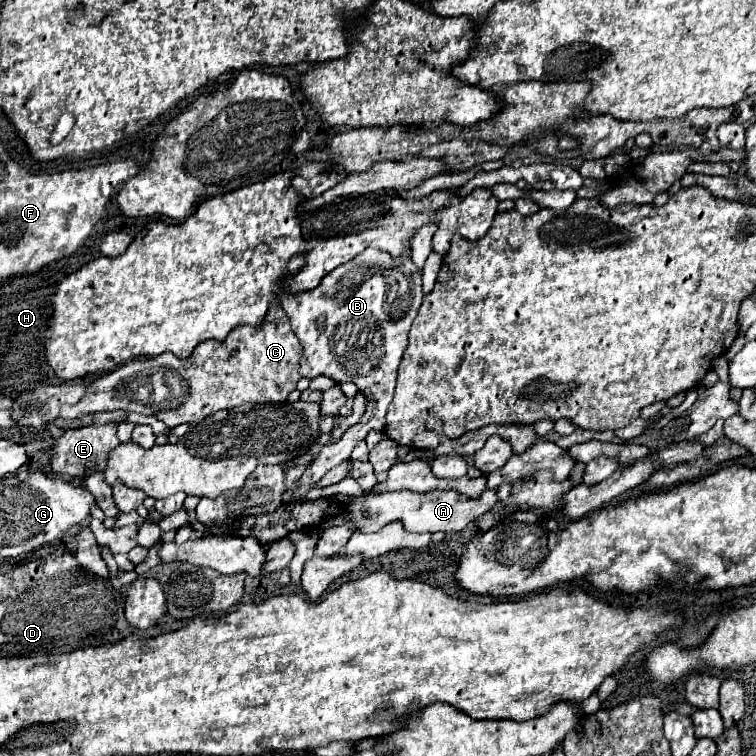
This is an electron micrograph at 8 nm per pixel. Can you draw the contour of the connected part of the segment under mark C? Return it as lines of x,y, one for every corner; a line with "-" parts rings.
273,302
263,326
241,326
223,342
201,342
187,360
161,354
121,364
113,372
93,380
83,400
73,406
63,406
61,418
73,420
93,412
129,410
155,416
167,426
197,426
217,410
247,402
285,402
297,386
301,356
303,346
291,330
287,314
279,302

